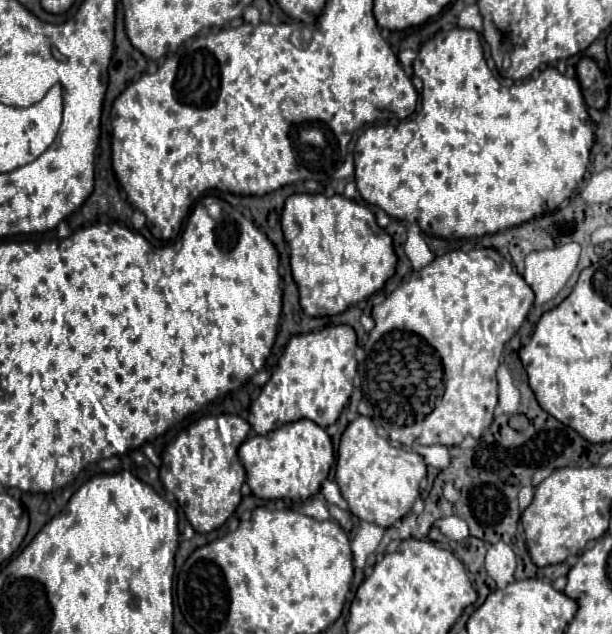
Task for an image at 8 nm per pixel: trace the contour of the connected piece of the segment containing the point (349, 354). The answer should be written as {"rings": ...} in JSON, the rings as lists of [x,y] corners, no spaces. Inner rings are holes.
{"rings":[[[328,325],[314,333],[292,335],[284,347],[284,353],[278,359],[276,371],[272,373],[268,383],[262,387],[262,393],[258,395],[258,399],[254,399],[250,405],[248,423],[252,425],[252,429],[258,435],[266,435],[268,431],[274,431],[276,427],[282,427],[284,423],[290,423],[296,419],[312,419],[320,427],[328,427],[336,423],[336,419],[340,417],[352,393],[352,379],[356,375],[354,349],[356,349],[356,333],[350,325]]]}

